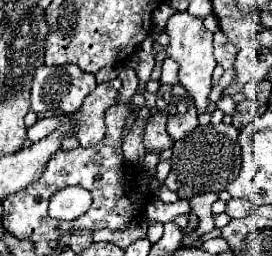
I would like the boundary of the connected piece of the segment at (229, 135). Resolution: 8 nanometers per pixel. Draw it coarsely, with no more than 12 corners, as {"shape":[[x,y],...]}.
{"shape":[[198,125],[172,145],[164,187],[220,193],[240,173],[234,125]]}

